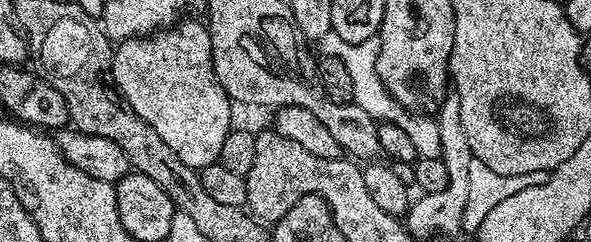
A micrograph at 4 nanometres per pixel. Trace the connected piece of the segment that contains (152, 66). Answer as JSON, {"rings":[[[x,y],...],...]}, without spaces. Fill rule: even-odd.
{"rings":[[[197,18],[185,19],[150,35],[120,41],[113,53],[113,82],[120,88],[131,110],[135,110],[135,114],[139,114],[139,118],[143,118],[143,122],[147,122],[147,126],[151,126],[151,130],[155,130],[155,134],[159,134],[159,138],[171,146],[175,158],[200,170],[218,163],[224,139],[235,124],[235,108],[217,81],[208,27],[202,21],[200,24]]]}

